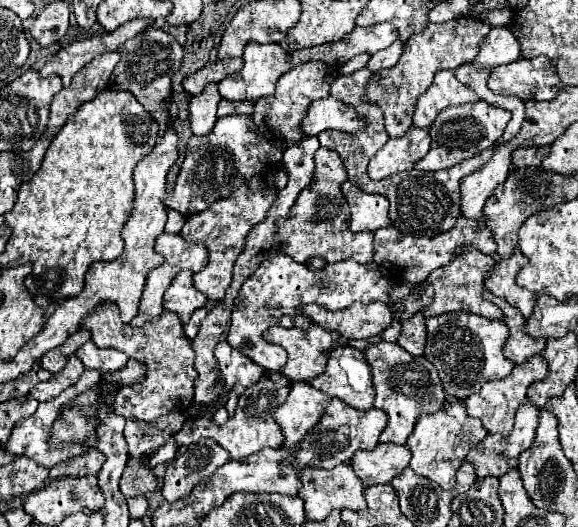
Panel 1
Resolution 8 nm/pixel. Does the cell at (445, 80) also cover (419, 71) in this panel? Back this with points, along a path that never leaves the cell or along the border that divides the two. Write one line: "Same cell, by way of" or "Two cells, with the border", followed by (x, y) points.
Two cells, with the border (411, 127), (416, 102), (421, 95), (426, 93), (426, 90), (428, 90), (433, 82), (434, 76), (443, 69), (455, 71)

